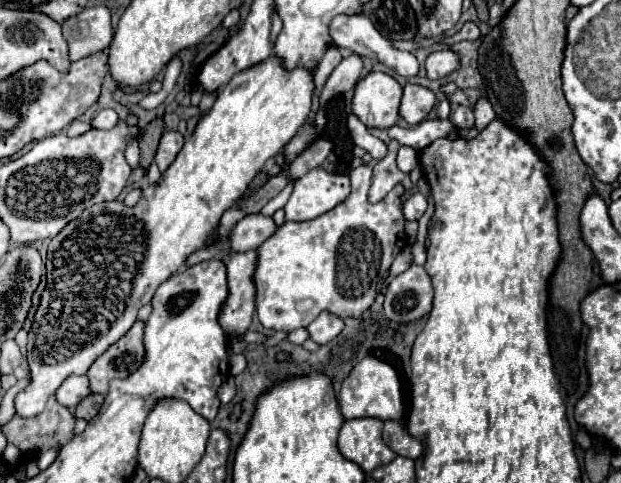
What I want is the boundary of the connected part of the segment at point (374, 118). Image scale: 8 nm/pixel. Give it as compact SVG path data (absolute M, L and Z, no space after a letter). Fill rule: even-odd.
M370 72L358 80L352 112L368 128L390 128L398 120L402 86L386 72Z

